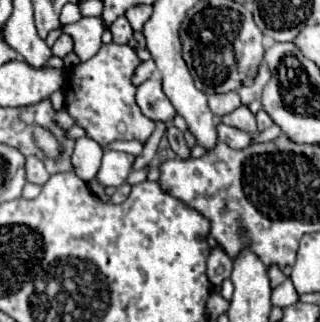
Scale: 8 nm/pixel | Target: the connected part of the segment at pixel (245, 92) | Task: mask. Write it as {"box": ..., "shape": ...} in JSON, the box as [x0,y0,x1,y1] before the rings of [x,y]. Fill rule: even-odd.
{"box":[237,64,269,106],"shape":[[[263,64],[263,66],[259,68],[257,78],[255,78],[251,84],[243,84],[243,86],[237,90],[237,94],[241,96],[241,104],[247,106],[247,104],[259,100],[259,98],[261,98],[261,92],[263,92],[263,86],[265,86],[267,80],[269,80],[269,70],[267,70],[267,66]]]}

